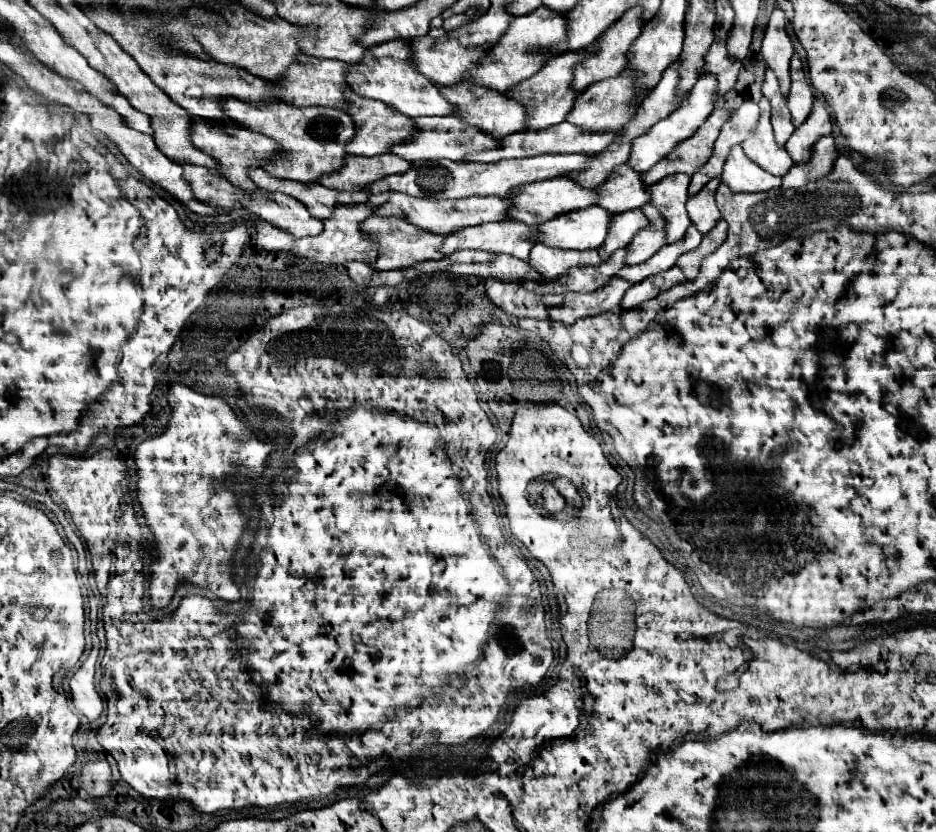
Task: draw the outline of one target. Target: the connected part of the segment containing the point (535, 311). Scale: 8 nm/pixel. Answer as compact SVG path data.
M486 279L486 295L496 307L506 311L508 315L548 319L548 307L542 303L542 299L532 303L532 293L528 293L518 283Z

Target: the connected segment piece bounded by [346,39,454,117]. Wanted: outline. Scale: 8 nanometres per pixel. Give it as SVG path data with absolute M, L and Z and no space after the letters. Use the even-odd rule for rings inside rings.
M404 39L386 41L366 49L364 61L358 61L348 69L346 83L350 85L354 93L360 93L362 97L368 97L368 99L384 101L386 105L398 109L400 113L408 117L454 113L454 107L440 95L440 91L422 73L414 69L410 59L410 45Z

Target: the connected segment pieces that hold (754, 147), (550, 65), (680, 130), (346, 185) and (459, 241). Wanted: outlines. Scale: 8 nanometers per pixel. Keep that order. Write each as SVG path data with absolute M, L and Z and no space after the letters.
M762 97L758 107L760 107L758 125L756 125L754 133L748 139L744 139L742 149L764 171L784 177L794 163L788 157L786 149L780 149L780 145L776 145L776 141L774 141L774 131L772 131L772 123L770 123L770 101L766 97Z
M590 49L558 55L552 61L548 61L536 75L532 75L530 79L526 79L506 91L508 97L514 97L516 101L520 101L520 105L524 105L524 109L528 113L528 119L526 119L528 129L548 129L566 119L566 115L570 113L570 109L574 105L574 99L578 97L578 93L574 93L570 87L572 77L574 77L574 65L578 61L586 59L588 55L590 55Z
M702 73L692 91L688 93L688 97L680 101L680 107L676 107L676 111L672 111L664 121L658 121L648 133L644 133L644 137L636 137L636 141L632 141L628 165L632 165L632 169L636 169L638 173L644 173L660 159L664 159L680 141L696 133L696 129L708 119L708 113L712 113L714 109L714 95L716 95L716 77L712 77L710 73Z
M382 153L376 157L346 155L344 165L336 173L320 177L318 183L338 191L360 191L360 186L364 190L368 183L380 177L402 173L406 169L410 169L410 163L390 153Z
M496 221L488 225L464 227L452 231L444 237L440 251L450 255L460 249L480 249L490 253L506 253L520 261L528 261L532 249L530 235L536 233L536 227L528 227L518 221Z

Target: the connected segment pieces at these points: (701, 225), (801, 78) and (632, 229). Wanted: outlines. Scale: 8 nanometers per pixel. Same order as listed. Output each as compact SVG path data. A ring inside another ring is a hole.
M712 179L698 195L688 197L688 203L686 203L688 217L700 233L708 233L720 221L720 211L714 201L714 193L718 185L720 185L720 179Z
M794 55L794 59L792 59L792 89L788 95L788 109L792 113L794 127L800 127L806 121L806 117L812 111L812 105L814 105L814 93L812 93L810 85L806 83L802 61L798 59L798 55Z
M632 209L620 215L612 217L612 223L608 225L608 237L604 241L604 245L600 245L598 255L602 259L608 259L616 249L622 249L628 245L628 241L632 241L632 237L644 229L648 225L648 219L644 217L644 213L640 209Z

